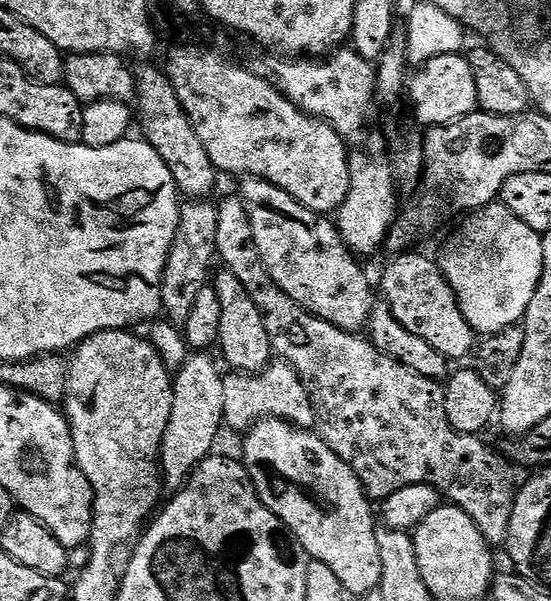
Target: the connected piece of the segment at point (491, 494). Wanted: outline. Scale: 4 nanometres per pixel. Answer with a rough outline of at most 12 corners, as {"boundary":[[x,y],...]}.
{"boundary":[[241,195],[217,259],[371,501],[431,484],[505,545],[511,461],[439,381],[292,302]]}

